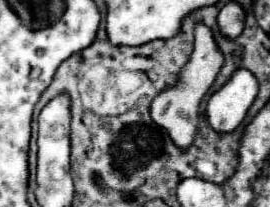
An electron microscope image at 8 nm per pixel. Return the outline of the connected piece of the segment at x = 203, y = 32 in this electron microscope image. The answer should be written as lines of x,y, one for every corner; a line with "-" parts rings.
199,23
195,27
195,51
193,51
189,63
185,65
185,69
181,71
183,85
165,89
151,103
151,119
169,133
171,141
181,151
187,151
193,145
193,139
197,135
197,125
199,125
199,103
201,103
203,95
207,93
207,89
213,85
221,65
223,65
223,55
215,45
211,29

